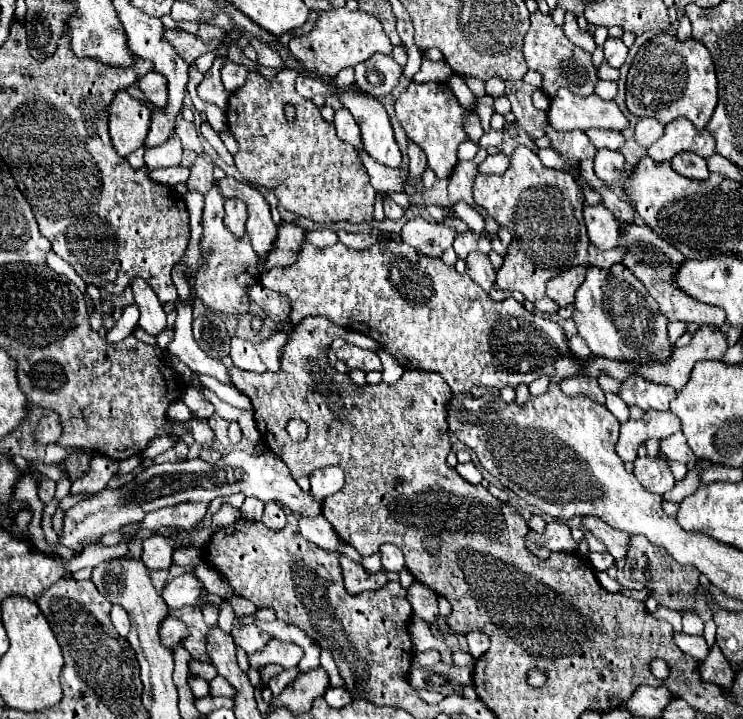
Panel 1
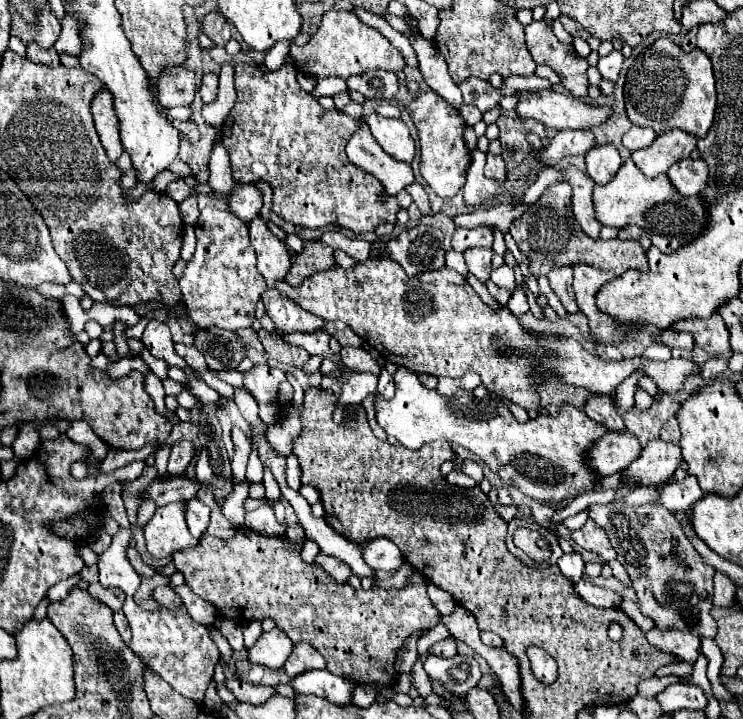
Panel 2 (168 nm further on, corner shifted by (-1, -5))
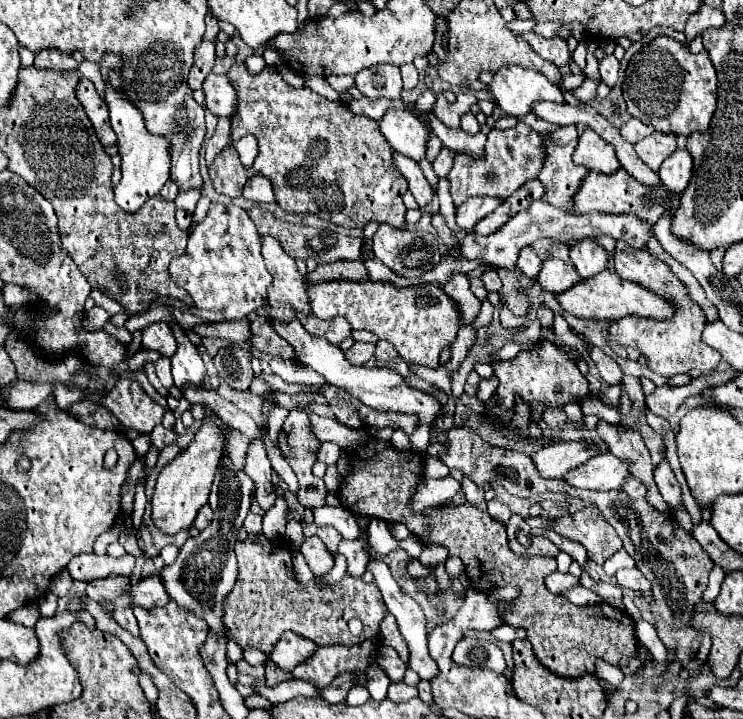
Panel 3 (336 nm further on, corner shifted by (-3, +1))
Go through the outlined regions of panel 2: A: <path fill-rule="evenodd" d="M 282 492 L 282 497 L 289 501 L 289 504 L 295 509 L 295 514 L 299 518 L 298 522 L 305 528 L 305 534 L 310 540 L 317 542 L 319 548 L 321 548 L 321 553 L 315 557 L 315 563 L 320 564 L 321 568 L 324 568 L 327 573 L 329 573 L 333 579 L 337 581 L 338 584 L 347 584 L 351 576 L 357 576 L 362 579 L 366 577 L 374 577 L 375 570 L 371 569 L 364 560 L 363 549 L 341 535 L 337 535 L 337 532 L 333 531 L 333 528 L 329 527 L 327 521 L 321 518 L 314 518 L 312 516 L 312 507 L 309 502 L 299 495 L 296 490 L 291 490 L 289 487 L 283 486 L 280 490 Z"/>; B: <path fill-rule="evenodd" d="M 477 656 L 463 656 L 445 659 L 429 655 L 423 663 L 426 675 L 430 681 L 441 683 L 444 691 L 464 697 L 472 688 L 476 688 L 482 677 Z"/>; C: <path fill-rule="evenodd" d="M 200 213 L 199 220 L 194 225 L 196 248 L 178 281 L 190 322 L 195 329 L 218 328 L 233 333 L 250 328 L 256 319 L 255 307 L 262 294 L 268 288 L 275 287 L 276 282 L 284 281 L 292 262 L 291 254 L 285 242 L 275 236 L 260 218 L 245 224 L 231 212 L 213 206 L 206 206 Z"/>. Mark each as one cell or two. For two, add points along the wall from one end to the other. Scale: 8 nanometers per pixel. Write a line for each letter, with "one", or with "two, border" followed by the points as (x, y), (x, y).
A: two, border (321, 553), (334, 555), (342, 560), (356, 575)
B: one
C: two, border (248, 224), (248, 236), (255, 253), (256, 269), (268, 287)

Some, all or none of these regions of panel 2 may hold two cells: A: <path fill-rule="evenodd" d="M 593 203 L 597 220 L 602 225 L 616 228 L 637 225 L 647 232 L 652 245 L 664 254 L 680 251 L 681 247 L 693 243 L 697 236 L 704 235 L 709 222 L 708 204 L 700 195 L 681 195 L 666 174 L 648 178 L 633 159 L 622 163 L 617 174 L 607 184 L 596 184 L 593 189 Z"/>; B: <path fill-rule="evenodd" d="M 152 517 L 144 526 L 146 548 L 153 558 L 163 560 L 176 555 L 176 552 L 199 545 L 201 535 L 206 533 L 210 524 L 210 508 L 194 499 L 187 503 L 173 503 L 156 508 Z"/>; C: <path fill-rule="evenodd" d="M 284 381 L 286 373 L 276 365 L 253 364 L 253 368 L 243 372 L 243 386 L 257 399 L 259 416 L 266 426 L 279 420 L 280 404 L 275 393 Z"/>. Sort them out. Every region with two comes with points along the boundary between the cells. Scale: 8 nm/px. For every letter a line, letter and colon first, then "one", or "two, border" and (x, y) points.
A: one
B: two, border (184, 503), (183, 516), (186, 527), (190, 533), (199, 537)
C: one

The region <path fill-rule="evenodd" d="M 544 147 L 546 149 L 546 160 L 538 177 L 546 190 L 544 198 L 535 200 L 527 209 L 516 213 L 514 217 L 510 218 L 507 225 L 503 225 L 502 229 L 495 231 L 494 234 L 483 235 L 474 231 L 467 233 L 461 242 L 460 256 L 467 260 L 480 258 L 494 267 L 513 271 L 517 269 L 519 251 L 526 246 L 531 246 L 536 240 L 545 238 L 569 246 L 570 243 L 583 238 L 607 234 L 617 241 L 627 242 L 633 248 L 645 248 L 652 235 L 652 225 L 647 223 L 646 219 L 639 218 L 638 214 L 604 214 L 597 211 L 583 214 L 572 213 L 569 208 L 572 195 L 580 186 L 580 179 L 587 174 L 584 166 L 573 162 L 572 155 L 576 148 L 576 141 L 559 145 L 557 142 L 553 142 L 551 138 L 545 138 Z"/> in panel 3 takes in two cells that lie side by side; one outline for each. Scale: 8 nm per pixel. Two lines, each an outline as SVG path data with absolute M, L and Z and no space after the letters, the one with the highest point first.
M545 138L544 147L546 160L538 177L546 190L544 199L560 210L572 212L569 208L572 195L580 186L580 179L587 174L584 166L573 162L576 141L559 145L551 138Z
M541 198L535 200L522 212L516 213L510 218L507 225L503 225L502 229L497 230L494 234L483 235L472 231L461 242L459 254L467 260L486 260L494 267L506 268L507 270L517 269L517 259L519 251L526 246L531 246L536 240L547 238L554 240L563 245L569 246L574 241L582 240L588 237L597 237L601 234L610 236L617 241L625 241L627 244L636 249L643 249L650 241L652 235L652 225L647 223L646 219L639 218L638 214L604 214L603 212L587 212L583 214L575 214L560 210L559 207L553 206Z

